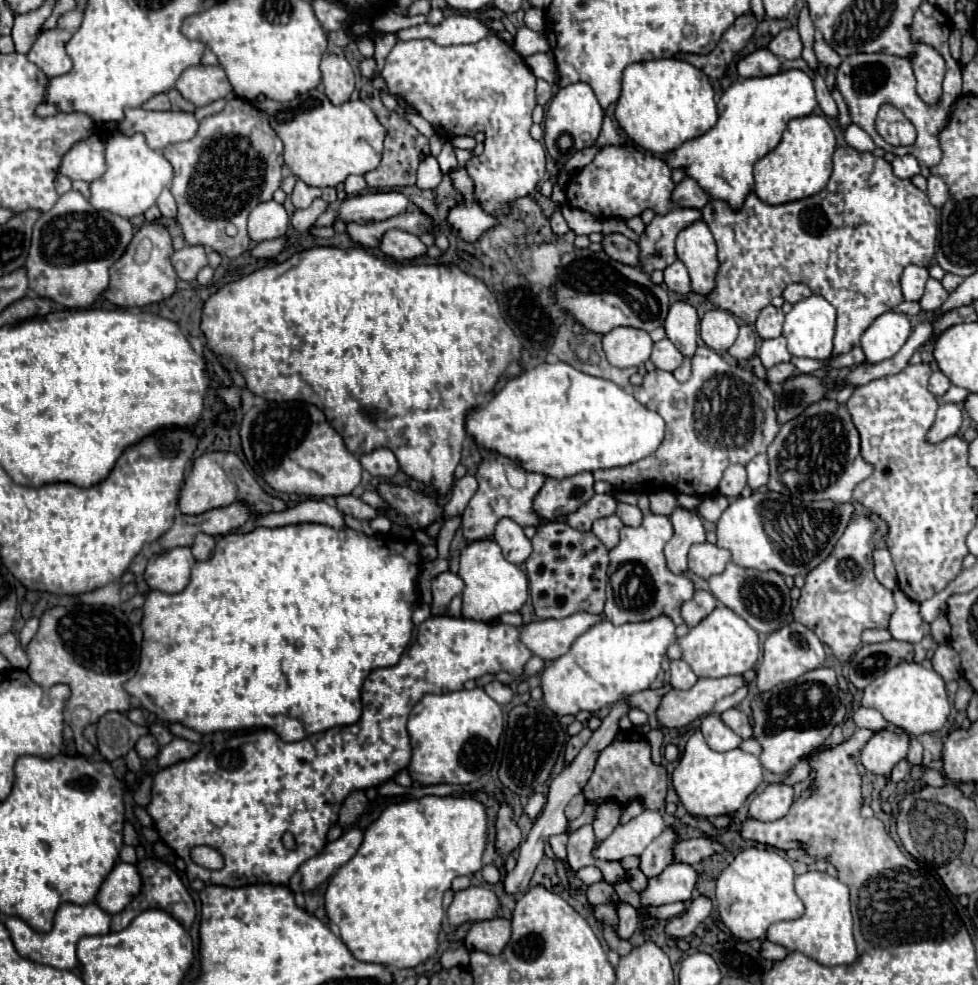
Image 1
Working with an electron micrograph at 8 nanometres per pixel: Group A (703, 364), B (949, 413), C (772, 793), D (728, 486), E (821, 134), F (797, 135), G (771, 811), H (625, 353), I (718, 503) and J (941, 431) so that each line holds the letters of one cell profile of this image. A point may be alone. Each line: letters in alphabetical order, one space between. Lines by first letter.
A
B J
C G
D
E F
H
I

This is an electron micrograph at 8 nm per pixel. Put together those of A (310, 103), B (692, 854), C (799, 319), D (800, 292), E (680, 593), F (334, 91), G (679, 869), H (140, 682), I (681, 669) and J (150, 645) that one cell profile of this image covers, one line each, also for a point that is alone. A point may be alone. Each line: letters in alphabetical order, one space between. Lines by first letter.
A
B
C
D
E
F
G
H J
I

